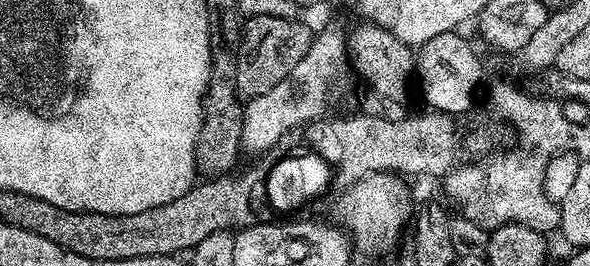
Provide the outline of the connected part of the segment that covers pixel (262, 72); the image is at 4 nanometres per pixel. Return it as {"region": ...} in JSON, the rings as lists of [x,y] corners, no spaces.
{"region":[[[249,16],[244,19],[239,41],[235,46],[237,59],[237,93],[248,100],[263,96],[263,92],[271,92],[303,56],[307,56],[307,48],[311,48],[315,34],[303,23],[293,18],[279,16]]]}

